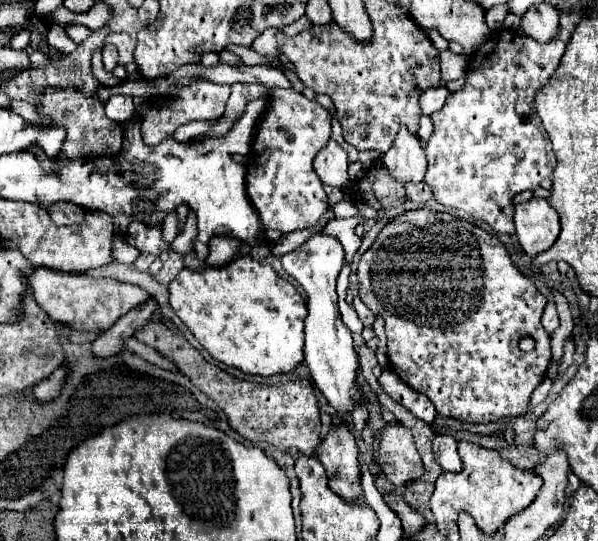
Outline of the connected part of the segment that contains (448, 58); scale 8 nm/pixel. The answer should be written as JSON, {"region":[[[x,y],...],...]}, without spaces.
{"region":[[[441,50],[439,60],[441,60],[441,76],[445,82],[461,78],[467,70],[467,56],[463,56],[463,54],[455,54],[451,50]]]}

